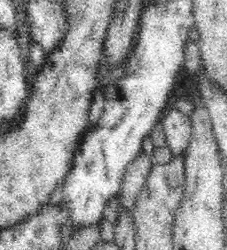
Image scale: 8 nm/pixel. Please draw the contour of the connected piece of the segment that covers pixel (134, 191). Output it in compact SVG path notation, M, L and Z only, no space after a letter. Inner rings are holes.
M143 151L137 155L132 165L126 167L125 178L118 193L121 195L121 205L129 207L130 210L134 209L136 197L144 187L149 170L154 163L142 153Z

